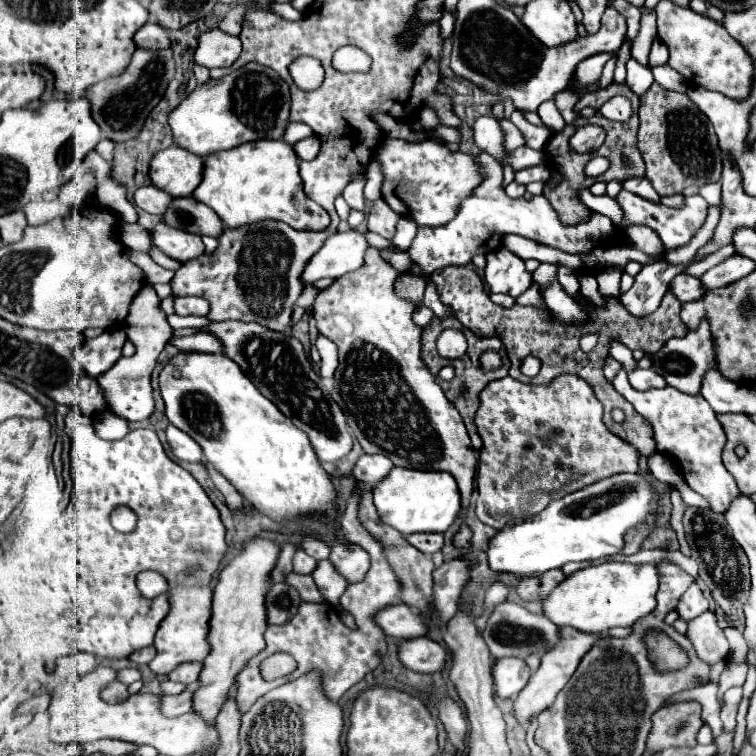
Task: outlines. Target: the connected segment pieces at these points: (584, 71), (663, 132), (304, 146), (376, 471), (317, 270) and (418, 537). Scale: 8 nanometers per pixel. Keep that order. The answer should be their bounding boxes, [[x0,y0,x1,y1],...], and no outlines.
[[575,54,613,86],[639,82,723,196],[293,136,320,160],[351,454,393,486],[301,230,367,284],[407,534,443,556]]

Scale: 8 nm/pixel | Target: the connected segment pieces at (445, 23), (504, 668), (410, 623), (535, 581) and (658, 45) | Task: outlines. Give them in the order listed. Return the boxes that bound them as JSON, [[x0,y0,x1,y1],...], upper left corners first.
[[441,12,455,38],[493,658,531,698],[375,604,425,638],[517,576,539,600],[649,38,669,66]]

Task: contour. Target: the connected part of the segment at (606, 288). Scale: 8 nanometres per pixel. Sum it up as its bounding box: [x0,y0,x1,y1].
[597,266,623,296]

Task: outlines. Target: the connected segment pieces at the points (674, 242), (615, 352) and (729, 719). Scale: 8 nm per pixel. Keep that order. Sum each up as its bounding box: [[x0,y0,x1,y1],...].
[[617,190,707,250],[609,342,637,374],[721,688,741,730]]

